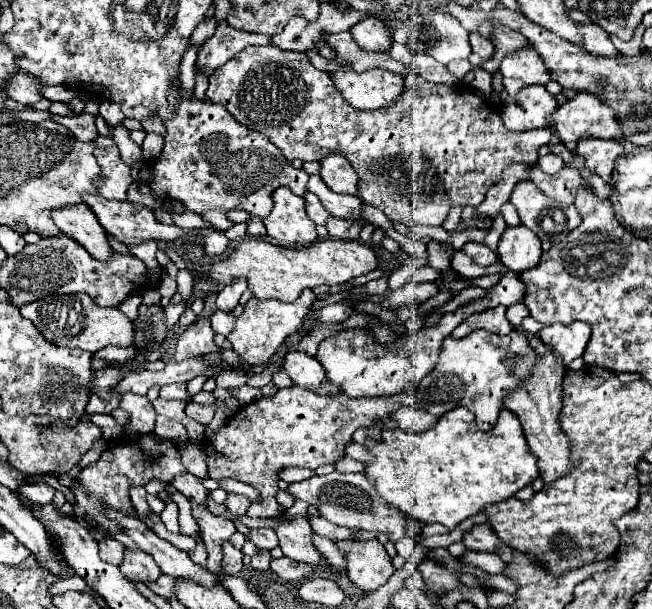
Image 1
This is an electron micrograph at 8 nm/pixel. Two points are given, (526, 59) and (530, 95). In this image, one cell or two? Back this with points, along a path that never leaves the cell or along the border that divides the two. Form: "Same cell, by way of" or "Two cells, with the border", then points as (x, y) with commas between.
Two cells, with the border (498, 71), (503, 76), (503, 86), (508, 97), (518, 97), (518, 93), (525, 86), (545, 85)

